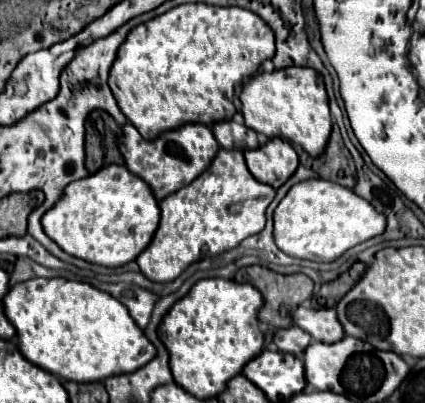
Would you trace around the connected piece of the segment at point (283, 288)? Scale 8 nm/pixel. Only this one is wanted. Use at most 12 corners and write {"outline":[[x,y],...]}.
{"outline":[[251,265],[247,281],[265,301],[257,319],[275,329],[313,295],[303,273]]}

